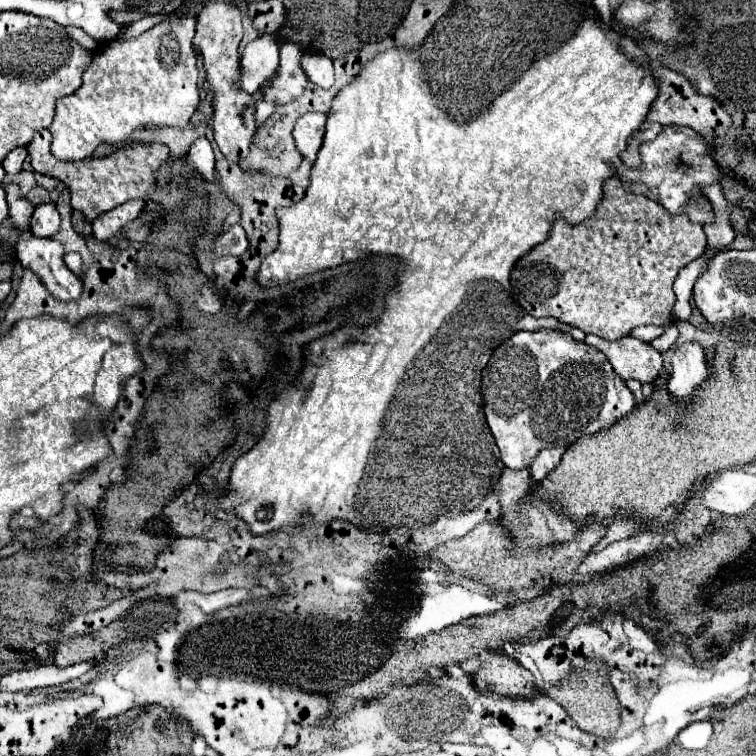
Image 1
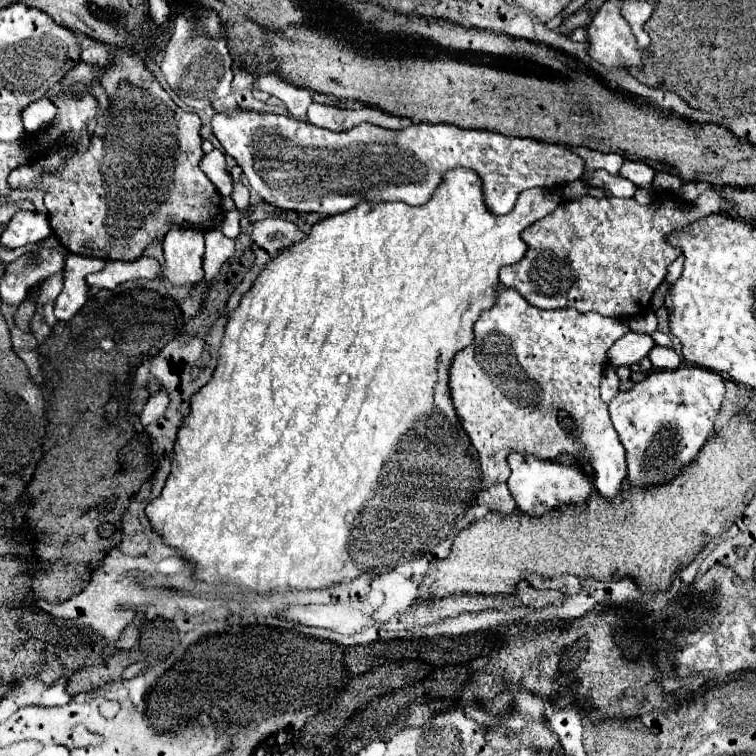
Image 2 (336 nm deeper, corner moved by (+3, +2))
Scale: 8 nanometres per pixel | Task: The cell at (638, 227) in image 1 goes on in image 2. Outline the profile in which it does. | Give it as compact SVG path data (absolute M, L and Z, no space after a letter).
M717 188L703 190L695 200L685 202L677 194L657 194L651 204L639 204L635 198L593 198L583 196L579 200L559 204L551 214L533 222L523 230L527 240L527 254L521 262L505 266L501 270L501 284L519 292L531 306L541 310L575 308L577 312L599 312L617 320L627 320L633 316L645 316L651 308L651 296L657 286L665 280L669 264L681 254L679 248L669 244L669 238L683 230L687 224L709 216L713 212L723 212L733 208L733 204L721 196Z

